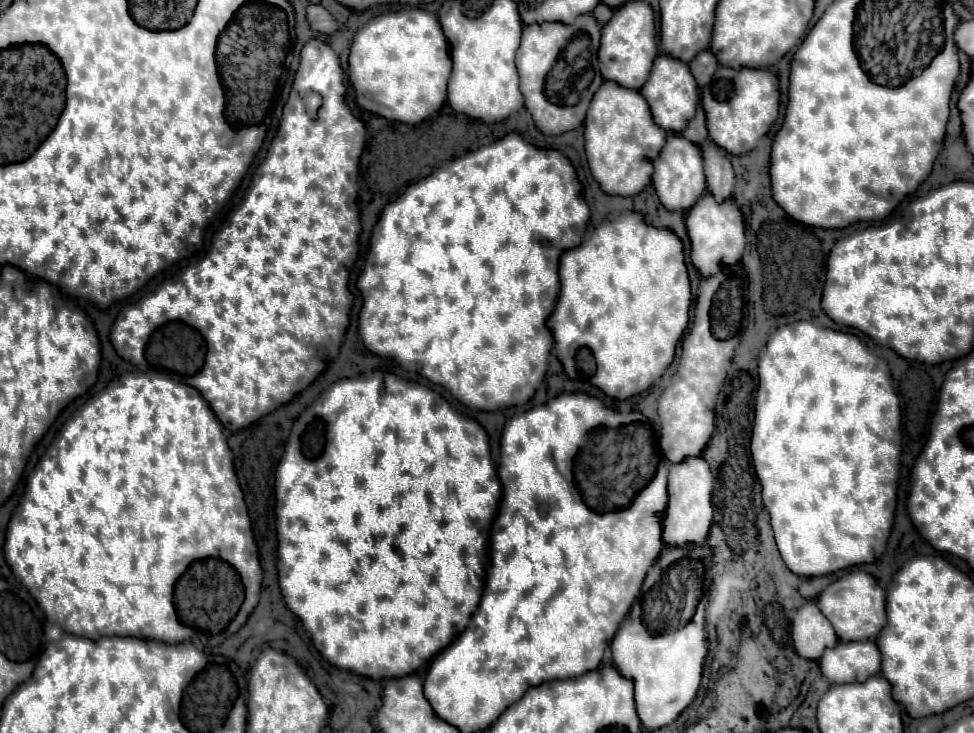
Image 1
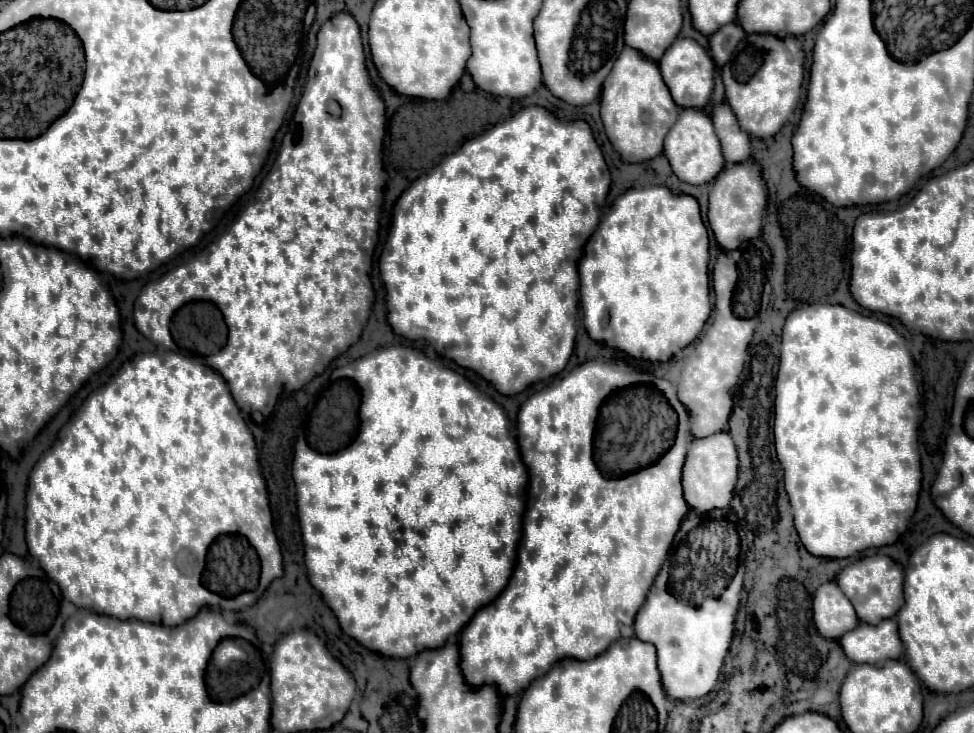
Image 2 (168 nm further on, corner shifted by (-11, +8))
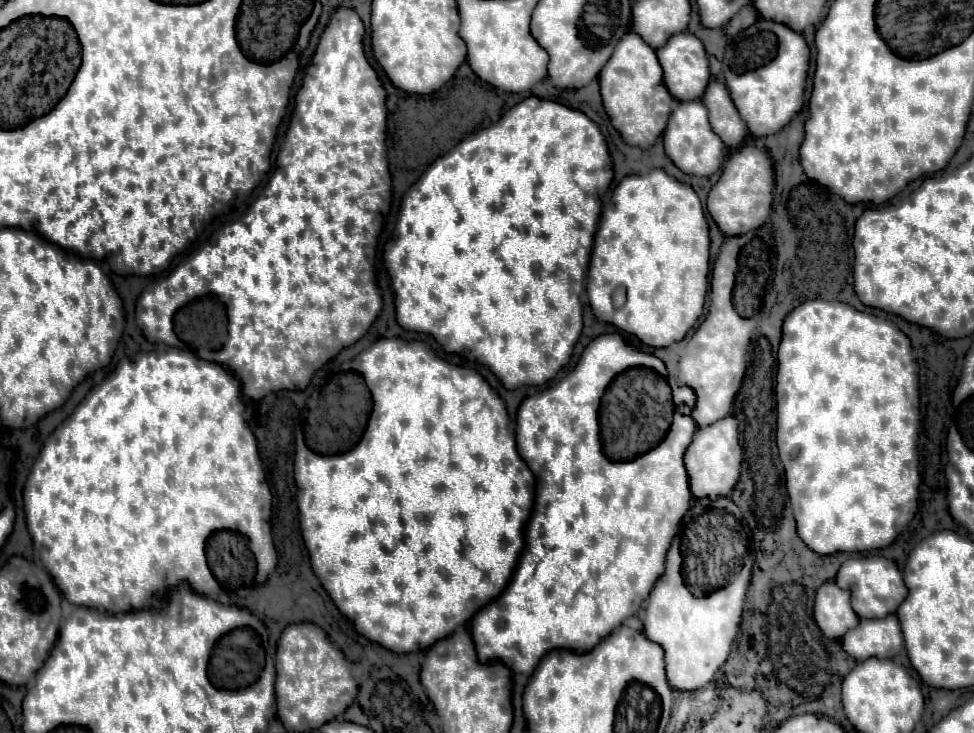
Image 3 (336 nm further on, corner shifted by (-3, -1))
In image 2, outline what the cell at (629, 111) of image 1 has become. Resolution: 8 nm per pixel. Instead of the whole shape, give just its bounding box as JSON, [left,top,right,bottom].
[600,45,680,161]

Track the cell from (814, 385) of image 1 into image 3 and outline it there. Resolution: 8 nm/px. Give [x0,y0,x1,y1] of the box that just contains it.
[776,300,920,556]

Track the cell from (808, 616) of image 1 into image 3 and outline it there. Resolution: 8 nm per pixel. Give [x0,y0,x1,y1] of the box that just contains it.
[814,582,860,640]

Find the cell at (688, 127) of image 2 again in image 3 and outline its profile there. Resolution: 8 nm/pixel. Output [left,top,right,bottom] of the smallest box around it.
[664,102,724,176]

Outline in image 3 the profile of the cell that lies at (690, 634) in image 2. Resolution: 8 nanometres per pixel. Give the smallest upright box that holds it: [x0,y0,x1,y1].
[640,542,750,692]

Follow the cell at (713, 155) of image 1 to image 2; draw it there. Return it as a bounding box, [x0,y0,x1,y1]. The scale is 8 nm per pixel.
[712,101,750,163]

